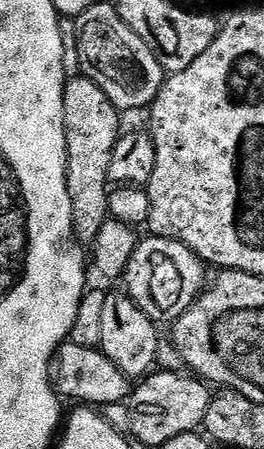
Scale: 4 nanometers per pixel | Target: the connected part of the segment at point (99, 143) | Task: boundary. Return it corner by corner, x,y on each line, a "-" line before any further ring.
86,77
68,78
63,84
63,124
67,142
67,188
73,209
75,237
84,245
94,244
101,225
109,217
107,197
109,180
107,170
113,161
113,149
121,134
119,108
101,93
99,86

